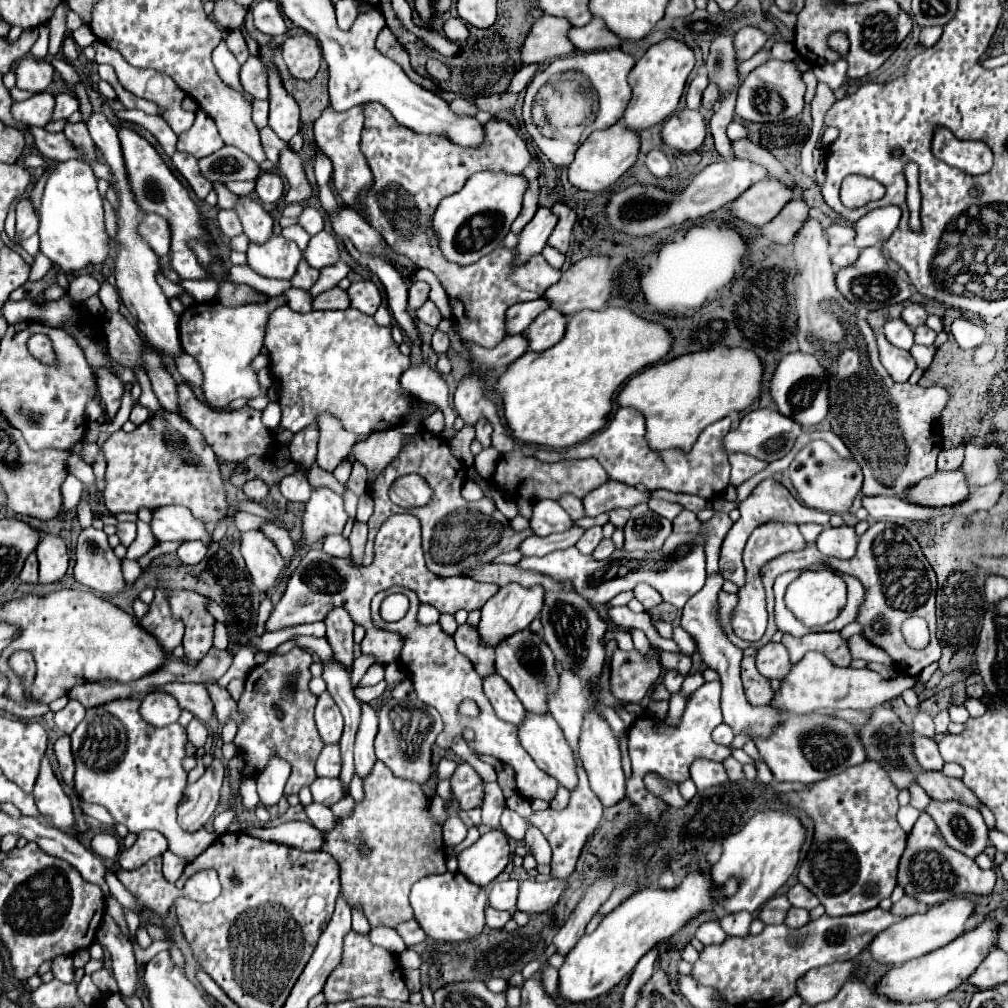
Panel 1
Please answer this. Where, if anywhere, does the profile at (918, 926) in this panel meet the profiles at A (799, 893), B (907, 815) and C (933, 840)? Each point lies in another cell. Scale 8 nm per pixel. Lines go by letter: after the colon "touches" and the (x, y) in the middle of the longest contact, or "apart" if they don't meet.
A: apart
B: apart
C: touches (947, 900)

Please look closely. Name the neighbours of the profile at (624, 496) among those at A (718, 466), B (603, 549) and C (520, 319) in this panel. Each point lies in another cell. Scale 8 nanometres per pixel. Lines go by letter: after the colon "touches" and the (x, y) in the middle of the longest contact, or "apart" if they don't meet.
A: touches (622, 482)
B: apart
C: apart

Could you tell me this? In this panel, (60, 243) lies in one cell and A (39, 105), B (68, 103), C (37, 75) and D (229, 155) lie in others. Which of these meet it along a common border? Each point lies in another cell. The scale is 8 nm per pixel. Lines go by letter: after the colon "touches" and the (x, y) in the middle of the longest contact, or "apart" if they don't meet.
A: apart
B: apart
C: apart
D: apart

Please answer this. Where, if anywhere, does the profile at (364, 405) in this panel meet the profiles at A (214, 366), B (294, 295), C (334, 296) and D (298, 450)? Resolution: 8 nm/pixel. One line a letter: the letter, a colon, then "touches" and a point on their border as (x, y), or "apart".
A: touches (268, 319)
B: touches (296, 311)
C: touches (331, 309)
D: touches (304, 427)

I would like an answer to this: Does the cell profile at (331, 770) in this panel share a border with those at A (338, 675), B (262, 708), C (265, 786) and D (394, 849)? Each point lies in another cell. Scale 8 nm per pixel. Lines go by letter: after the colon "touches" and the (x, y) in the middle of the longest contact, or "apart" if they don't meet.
A: touches (341, 758)
B: touches (316, 759)
C: apart
D: apart

